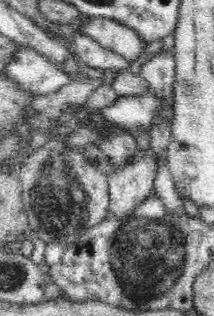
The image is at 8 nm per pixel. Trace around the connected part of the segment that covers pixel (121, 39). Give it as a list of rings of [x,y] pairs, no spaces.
[[[91,17],[84,21],[80,31],[95,39],[101,46],[117,52],[123,58],[134,61],[141,56],[147,44],[143,42],[140,34],[132,28],[123,26],[116,19]]]

